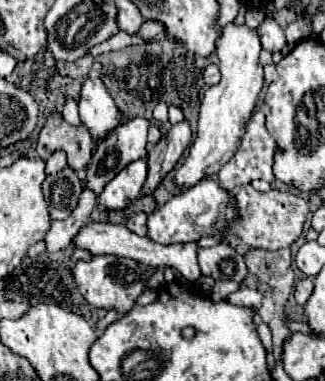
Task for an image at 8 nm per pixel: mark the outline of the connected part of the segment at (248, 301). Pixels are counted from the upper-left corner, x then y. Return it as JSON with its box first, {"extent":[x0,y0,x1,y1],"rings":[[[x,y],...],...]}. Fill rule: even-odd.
{"extent":[228,285,262,307],"rings":[[[242,285],[238,291],[228,295],[228,301],[234,305],[244,305],[244,307],[260,307],[262,301],[262,293],[258,289],[250,289],[246,285]]]}

